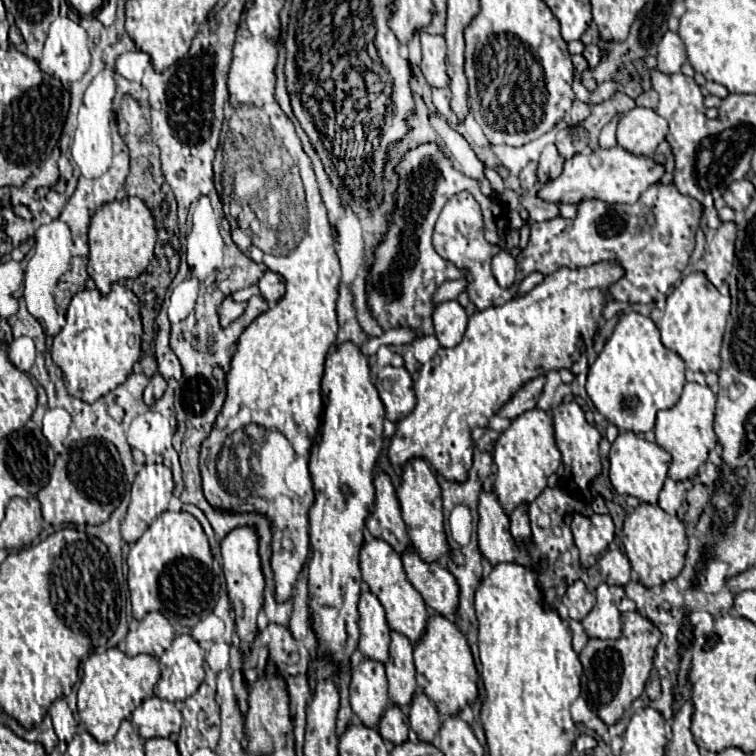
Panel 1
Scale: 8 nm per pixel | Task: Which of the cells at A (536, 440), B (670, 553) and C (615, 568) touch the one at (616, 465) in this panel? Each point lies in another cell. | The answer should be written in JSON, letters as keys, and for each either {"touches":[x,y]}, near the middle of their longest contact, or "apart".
{"A":"apart","B":{"touches":[649,503]},"C":"apart"}

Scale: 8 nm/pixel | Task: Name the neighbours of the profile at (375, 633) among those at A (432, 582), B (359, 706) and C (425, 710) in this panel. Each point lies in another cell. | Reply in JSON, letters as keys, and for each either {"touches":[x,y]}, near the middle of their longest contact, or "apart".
{"A":"apart","B":{"touches":[372,659]},"C":"apart"}

